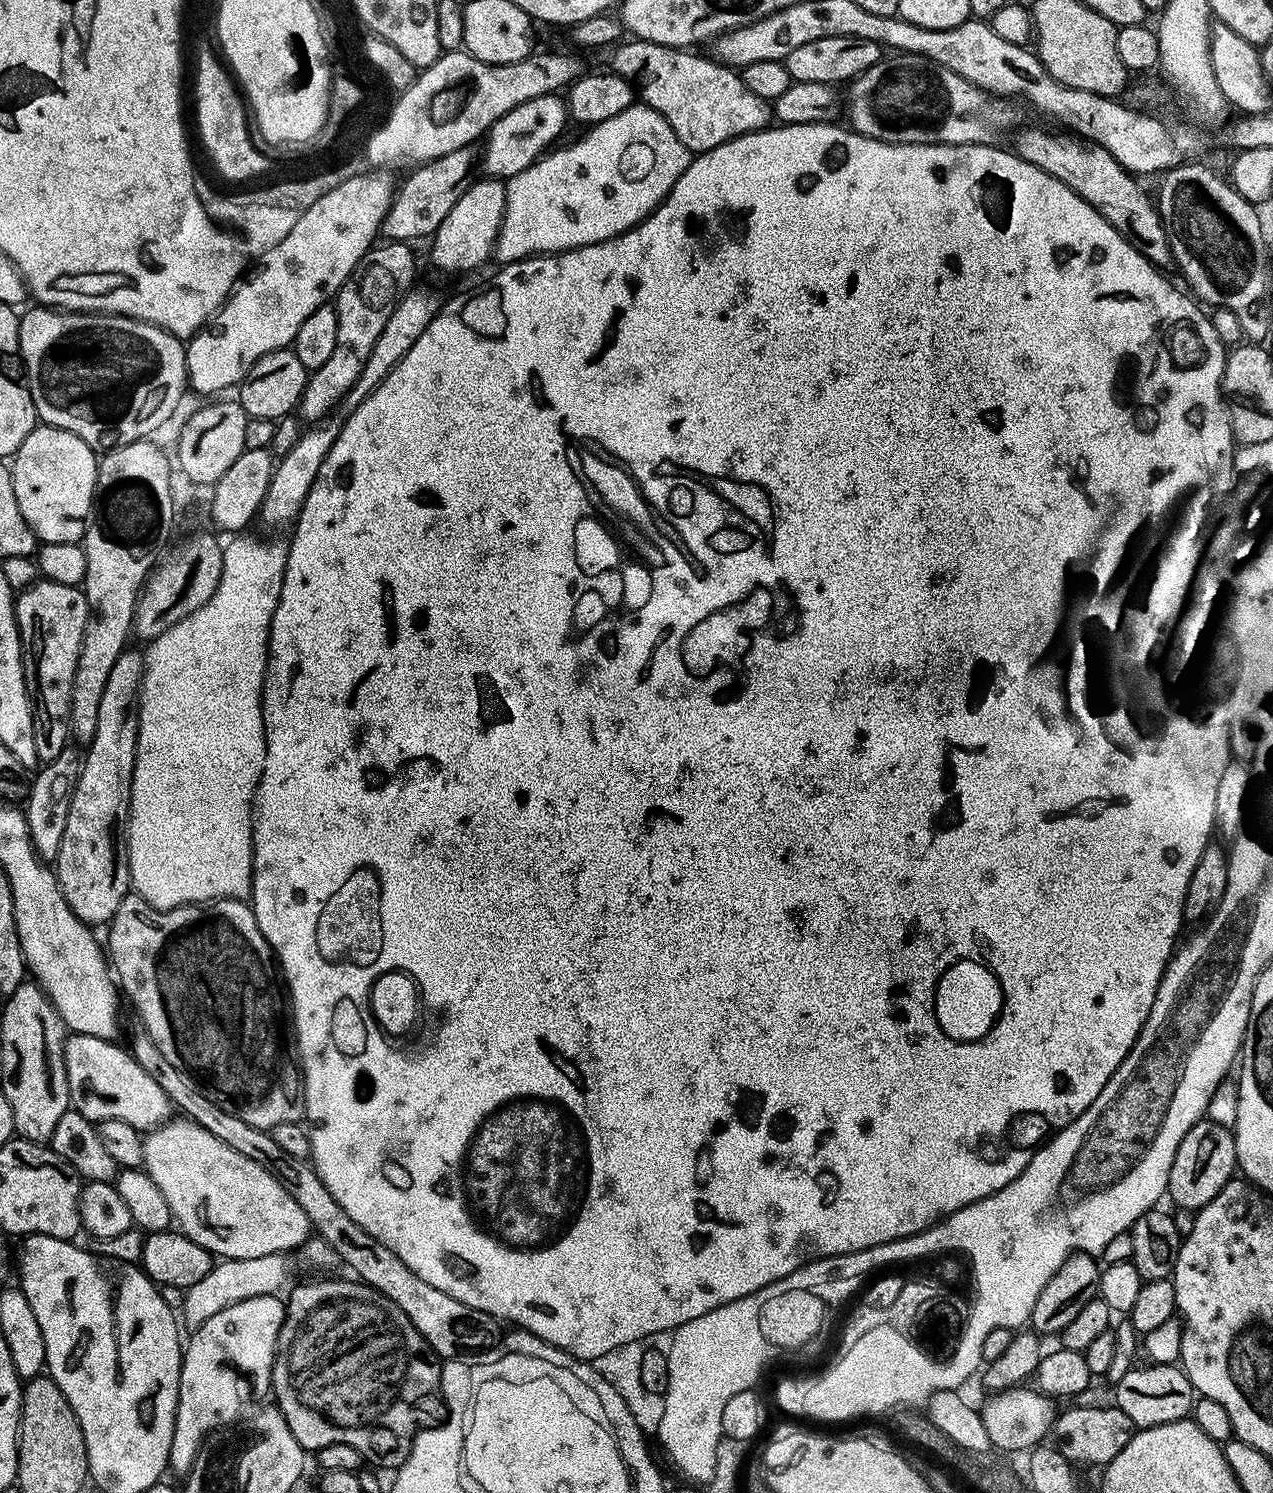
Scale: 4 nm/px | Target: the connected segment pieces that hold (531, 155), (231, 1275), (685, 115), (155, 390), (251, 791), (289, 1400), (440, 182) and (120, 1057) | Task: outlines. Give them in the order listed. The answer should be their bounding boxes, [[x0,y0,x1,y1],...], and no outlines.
[[482,94,569,178],[180,1253,288,1332],[611,39,769,154],[20,306,188,450],[126,538,288,908],[270,1278,446,1470],[383,146,482,242],[64,1034,170,1130]]

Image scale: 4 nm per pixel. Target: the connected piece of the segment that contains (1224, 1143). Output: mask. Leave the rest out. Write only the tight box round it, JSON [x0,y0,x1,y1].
[1167,1118,1237,1210]

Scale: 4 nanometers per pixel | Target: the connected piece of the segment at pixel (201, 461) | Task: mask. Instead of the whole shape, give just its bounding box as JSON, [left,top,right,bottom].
[176,399,249,486]

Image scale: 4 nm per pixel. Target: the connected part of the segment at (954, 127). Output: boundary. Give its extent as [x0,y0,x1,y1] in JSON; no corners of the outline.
[847,54,1023,145]

